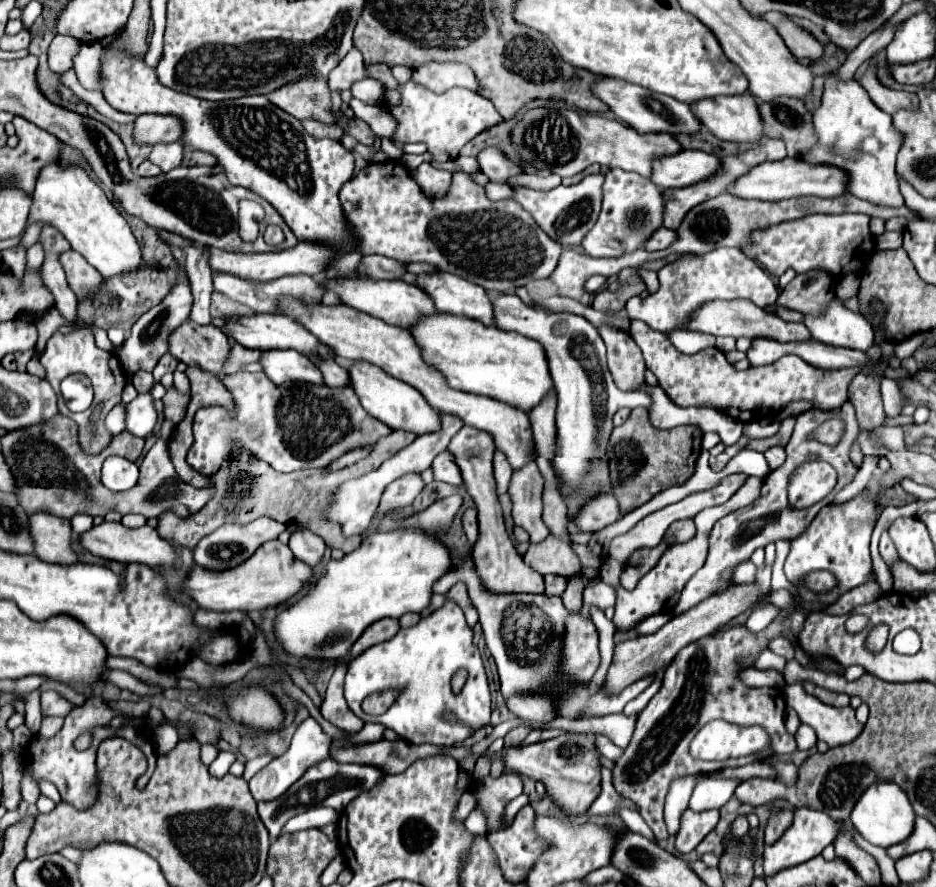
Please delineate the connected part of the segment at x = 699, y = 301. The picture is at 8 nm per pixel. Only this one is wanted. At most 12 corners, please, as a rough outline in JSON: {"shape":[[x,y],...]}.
{"shape":[[739,248],[685,254],[661,288],[627,302],[657,332],[683,330],[709,300],[765,308],[773,278]]}

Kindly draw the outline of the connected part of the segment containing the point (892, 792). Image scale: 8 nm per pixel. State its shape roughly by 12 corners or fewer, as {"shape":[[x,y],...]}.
{"shape":[[869,786],[849,822],[881,848],[915,830],[907,792]]}

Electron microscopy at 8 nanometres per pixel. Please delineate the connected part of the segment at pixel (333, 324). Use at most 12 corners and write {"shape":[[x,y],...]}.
{"shape":[[281,298],[311,334],[489,432],[513,470],[533,458],[529,416],[453,390],[409,330],[345,304]]}

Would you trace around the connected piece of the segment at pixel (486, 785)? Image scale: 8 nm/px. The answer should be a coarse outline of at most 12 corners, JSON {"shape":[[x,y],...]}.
{"shape":[[519,774],[483,778],[477,808],[489,816],[489,832],[505,828],[503,808],[523,793]]}

